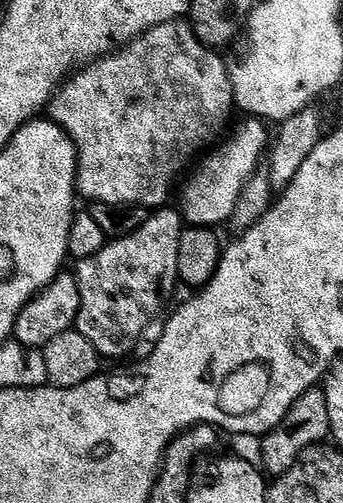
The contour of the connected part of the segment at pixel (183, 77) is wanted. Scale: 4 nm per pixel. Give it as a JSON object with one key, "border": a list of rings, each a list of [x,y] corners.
{"border":[[[185,19],[167,20],[109,56],[100,56],[94,63],[79,68],[63,83],[48,105],[48,116],[72,138],[78,152],[77,191],[81,195],[83,192],[87,201],[139,204],[147,210],[157,210],[169,201],[166,199],[174,183],[181,181],[196,158],[227,131],[230,111],[235,111],[230,68],[218,56],[221,55],[207,48]]]}

